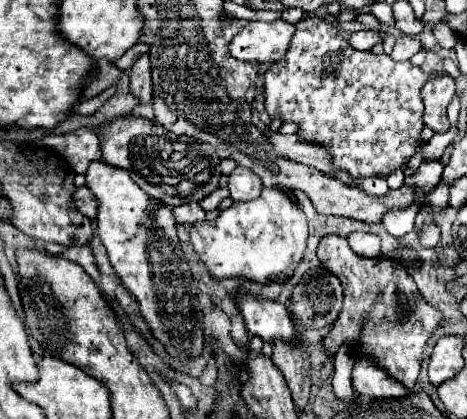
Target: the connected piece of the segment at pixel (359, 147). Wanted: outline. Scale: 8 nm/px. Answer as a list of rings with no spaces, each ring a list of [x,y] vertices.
[[[304,17],[300,23],[296,23],[296,33],[286,56],[274,63],[266,73],[266,111],[270,117],[282,117],[284,121],[300,123],[298,135],[330,149],[334,165],[338,169],[346,169],[354,179],[366,179],[374,175],[386,179],[390,171],[404,167],[408,159],[422,147],[418,141],[418,135],[424,127],[424,103],[420,99],[420,89],[426,79],[430,79],[430,75],[410,61],[398,63],[386,53],[374,55],[372,51],[356,51],[326,19]]]

